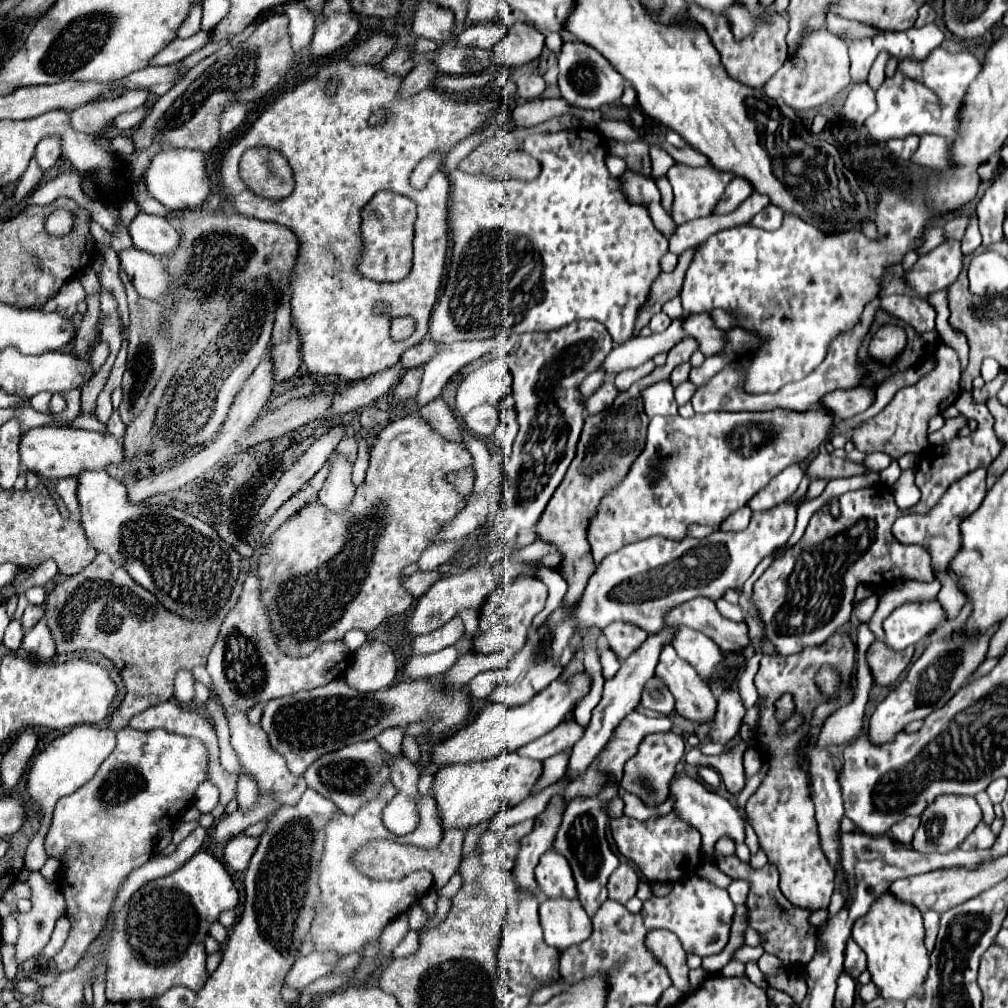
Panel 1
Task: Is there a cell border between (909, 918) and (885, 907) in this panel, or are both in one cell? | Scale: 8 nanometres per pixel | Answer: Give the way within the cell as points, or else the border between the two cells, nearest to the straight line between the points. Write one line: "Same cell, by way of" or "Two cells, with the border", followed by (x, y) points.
Same cell, by way of (907, 915)

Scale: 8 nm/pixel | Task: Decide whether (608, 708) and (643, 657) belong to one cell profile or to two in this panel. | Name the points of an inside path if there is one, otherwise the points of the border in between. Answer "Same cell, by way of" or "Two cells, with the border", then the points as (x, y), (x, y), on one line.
Same cell, by way of (610, 709), (629, 691)

